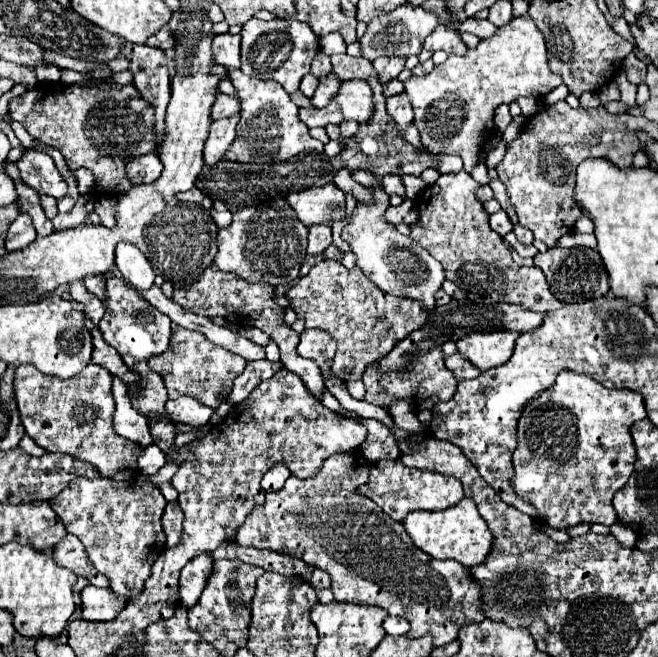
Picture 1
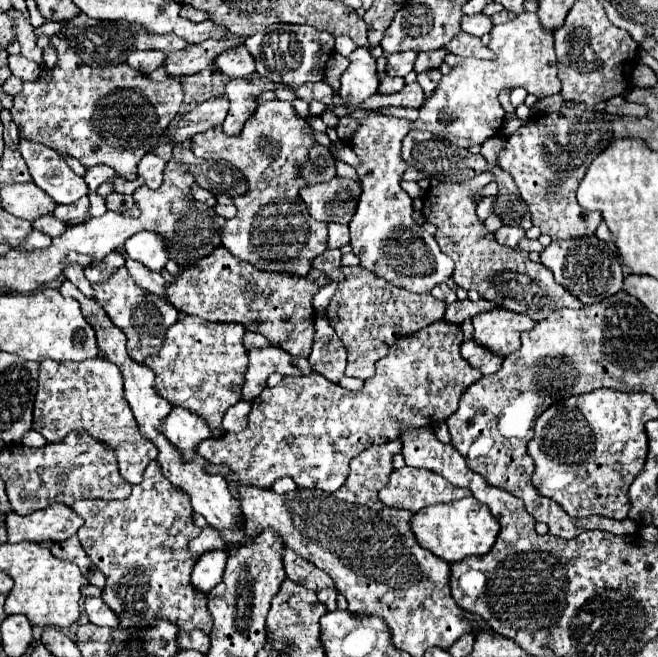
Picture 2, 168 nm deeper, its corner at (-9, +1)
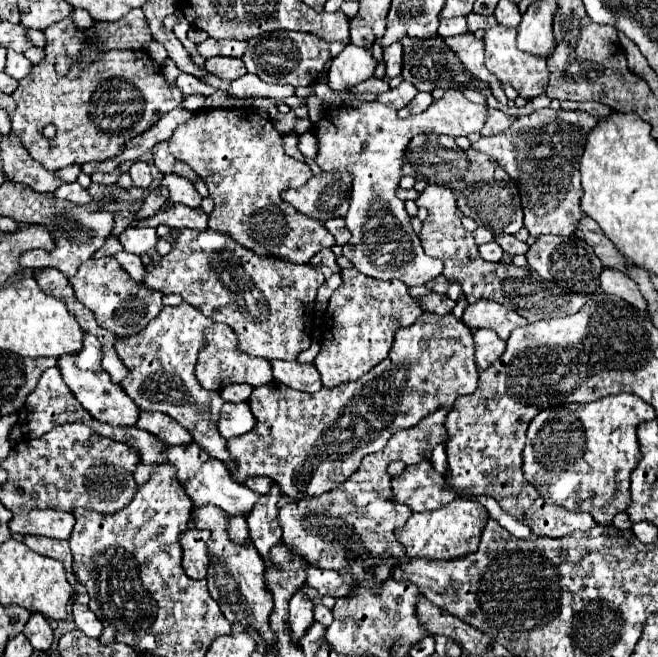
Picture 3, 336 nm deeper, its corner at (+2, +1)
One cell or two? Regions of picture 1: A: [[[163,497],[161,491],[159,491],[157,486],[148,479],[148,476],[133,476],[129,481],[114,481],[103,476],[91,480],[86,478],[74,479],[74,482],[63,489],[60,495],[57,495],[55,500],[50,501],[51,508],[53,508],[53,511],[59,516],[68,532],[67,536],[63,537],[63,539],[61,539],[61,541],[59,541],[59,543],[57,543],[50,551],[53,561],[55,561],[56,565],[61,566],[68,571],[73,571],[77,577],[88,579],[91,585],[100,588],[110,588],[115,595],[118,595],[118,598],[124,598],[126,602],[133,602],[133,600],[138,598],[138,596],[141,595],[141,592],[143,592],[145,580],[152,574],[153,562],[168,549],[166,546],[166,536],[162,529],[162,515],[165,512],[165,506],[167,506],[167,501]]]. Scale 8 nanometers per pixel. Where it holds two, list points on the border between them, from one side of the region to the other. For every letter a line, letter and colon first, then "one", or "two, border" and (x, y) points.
A: two, border (68, 534), (74, 534), (78, 538), (91, 565), (107, 579), (108, 587)

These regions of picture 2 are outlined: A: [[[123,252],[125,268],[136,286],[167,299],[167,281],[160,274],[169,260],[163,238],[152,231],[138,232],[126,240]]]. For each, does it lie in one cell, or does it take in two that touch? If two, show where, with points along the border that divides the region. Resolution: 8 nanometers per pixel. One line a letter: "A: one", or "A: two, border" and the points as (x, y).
A: two, border (126, 258), (135, 259), (151, 271), (159, 273)

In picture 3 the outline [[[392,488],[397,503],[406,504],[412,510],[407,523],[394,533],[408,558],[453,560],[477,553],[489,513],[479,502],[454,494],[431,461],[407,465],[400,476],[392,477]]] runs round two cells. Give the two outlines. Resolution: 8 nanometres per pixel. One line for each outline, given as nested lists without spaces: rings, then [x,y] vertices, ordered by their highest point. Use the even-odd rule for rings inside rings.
[[[431,461],[407,465],[400,476],[392,477],[392,488],[397,503],[406,504],[412,513],[437,510],[456,497]]]
[[[456,495],[451,503],[437,510],[412,513],[407,523],[398,527],[394,534],[410,559],[453,560],[477,553],[483,529],[490,519],[487,512],[479,502]]]

